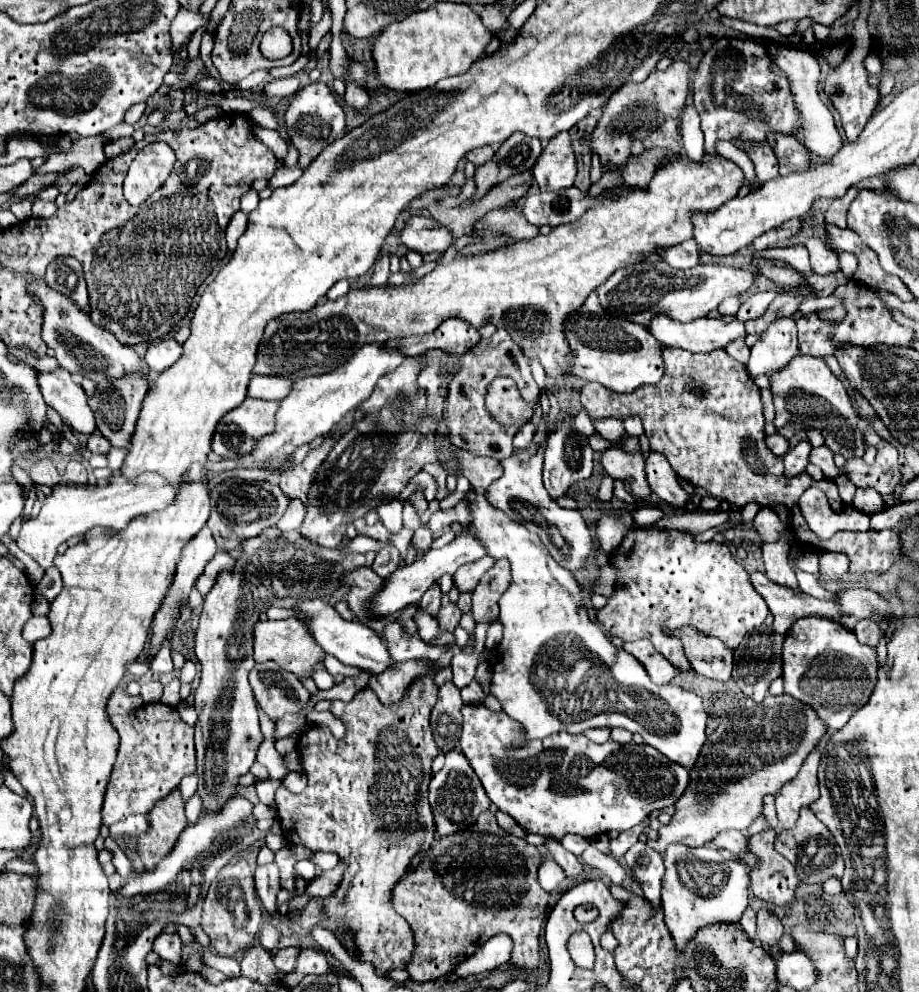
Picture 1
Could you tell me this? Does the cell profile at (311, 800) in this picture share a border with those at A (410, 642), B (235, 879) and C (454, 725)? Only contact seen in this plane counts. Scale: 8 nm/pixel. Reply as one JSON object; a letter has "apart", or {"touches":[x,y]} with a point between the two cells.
{"A":{"touches":[427,657]},"B":"apart","C":{"touches":[429,723]}}

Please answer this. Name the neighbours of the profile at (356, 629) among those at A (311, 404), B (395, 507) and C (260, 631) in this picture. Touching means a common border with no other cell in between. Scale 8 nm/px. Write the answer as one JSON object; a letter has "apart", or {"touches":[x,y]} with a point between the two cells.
{"A":"apart","B":"apart","C":{"touches":[310,634]}}

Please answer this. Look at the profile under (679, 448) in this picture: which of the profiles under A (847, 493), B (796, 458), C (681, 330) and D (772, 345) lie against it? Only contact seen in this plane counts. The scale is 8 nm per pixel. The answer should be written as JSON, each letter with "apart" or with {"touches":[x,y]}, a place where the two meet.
{"A":{"touches":[838,492]},"B":{"touches":[784,468]},"C":{"touches":[691,351]},"D":{"touches":[748,372]}}

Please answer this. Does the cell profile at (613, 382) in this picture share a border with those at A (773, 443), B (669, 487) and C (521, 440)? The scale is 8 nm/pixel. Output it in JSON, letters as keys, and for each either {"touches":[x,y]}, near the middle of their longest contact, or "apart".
{"A":"apart","B":"apart","C":"apart"}

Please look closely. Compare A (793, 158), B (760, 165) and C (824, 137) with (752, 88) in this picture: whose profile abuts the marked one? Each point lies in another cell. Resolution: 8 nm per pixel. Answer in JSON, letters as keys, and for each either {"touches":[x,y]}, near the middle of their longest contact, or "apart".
{"A":{"touches":[779,131]},"B":{"touches":[755,141]},"C":{"touches":[793,101]}}

